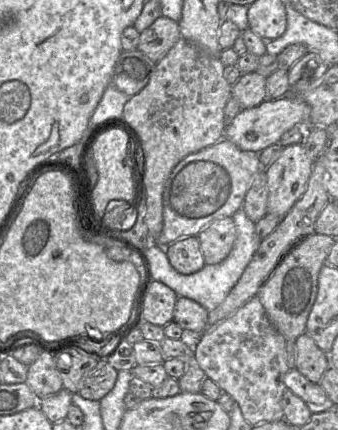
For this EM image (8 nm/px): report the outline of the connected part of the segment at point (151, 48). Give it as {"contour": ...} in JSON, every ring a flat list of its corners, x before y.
{"contour":[[161,16,140,33,137,50,158,63,181,38,179,23]]}

